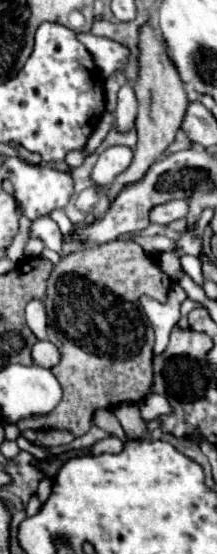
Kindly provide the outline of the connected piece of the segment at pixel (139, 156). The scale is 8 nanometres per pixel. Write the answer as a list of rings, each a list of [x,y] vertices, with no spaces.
[[[151,26],[141,28],[139,48],[141,48],[141,56],[139,56],[141,72],[139,72],[137,84],[133,86],[135,94],[137,94],[137,102],[139,102],[139,112],[137,112],[137,118],[135,118],[135,128],[137,128],[137,134],[139,134],[139,142],[135,146],[135,158],[133,158],[131,166],[123,174],[119,174],[113,180],[113,184],[107,188],[109,204],[111,204],[111,200],[115,200],[115,196],[123,188],[127,188],[127,184],[135,184],[135,180],[143,180],[147,168],[163,156],[163,152],[169,148],[169,144],[173,144],[175,134],[179,132],[179,128],[183,124],[185,110],[187,110],[187,96],[185,96],[183,82],[181,82],[175,66],[171,64],[161,40],[157,38],[157,34],[153,32]]]

